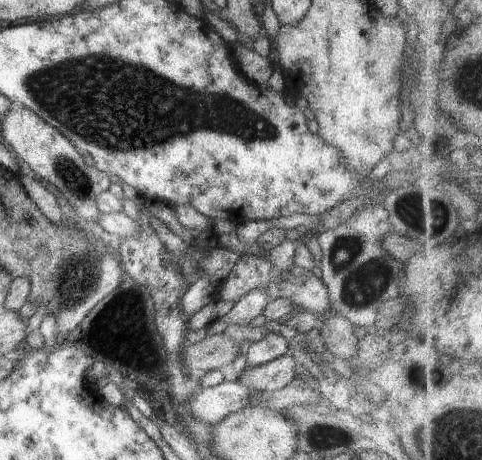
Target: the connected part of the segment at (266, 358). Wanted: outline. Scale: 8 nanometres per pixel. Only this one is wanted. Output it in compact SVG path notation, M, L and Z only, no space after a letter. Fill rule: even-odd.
M270 331L258 341L250 343L247 352L247 366L253 367L259 364L266 364L282 355L288 355L288 342L284 335Z

